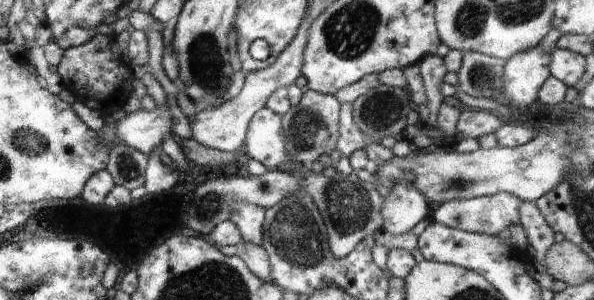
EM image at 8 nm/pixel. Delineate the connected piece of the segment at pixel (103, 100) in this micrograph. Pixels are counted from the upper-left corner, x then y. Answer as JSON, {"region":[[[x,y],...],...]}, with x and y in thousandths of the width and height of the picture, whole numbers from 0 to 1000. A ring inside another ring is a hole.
{"region":[[[163,113],[152,140],[116,157],[108,167],[98,217],[106,290],[120,303],[131,337],[160,367],[172,367],[177,387],[214,350],[212,333],[226,303],[222,277],[229,263],[215,200],[189,190],[187,133],[187,120]]]}

